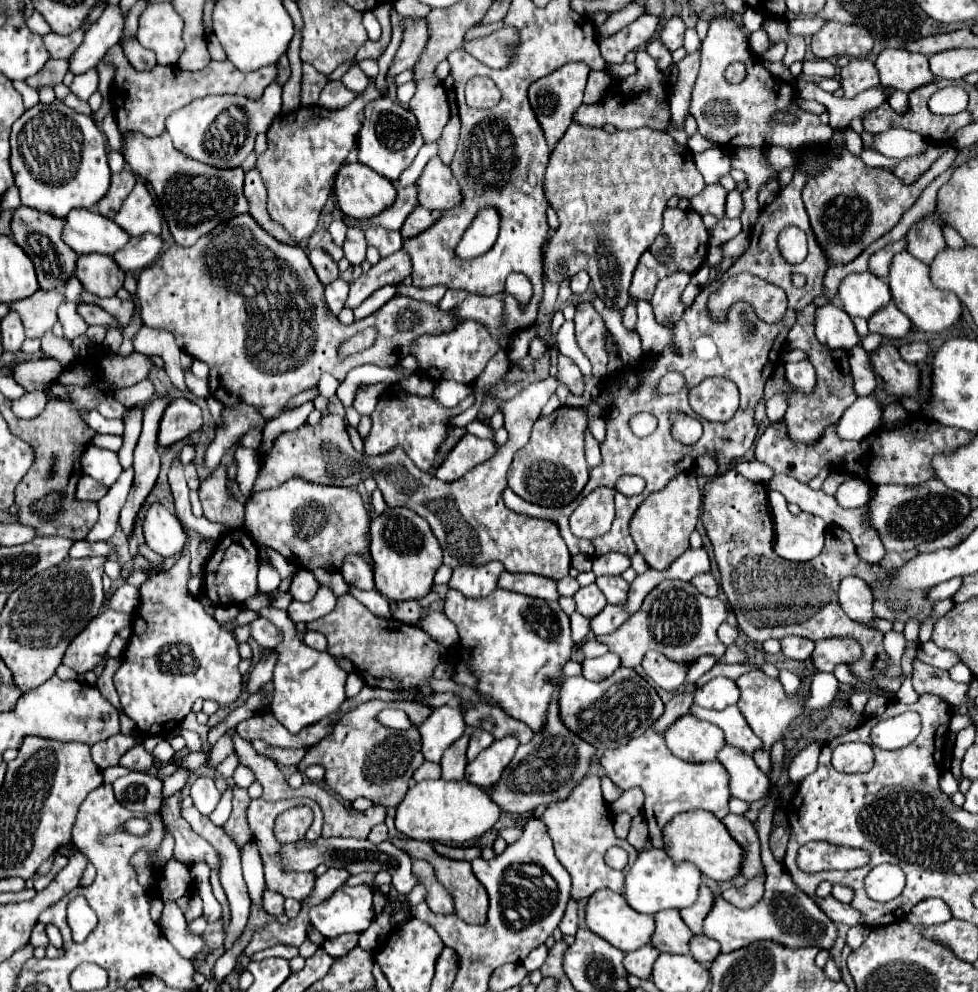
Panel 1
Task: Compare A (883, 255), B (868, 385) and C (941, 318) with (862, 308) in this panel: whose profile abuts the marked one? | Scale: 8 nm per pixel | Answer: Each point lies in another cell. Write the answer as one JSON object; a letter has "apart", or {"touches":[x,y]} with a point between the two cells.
{"A":{"touches":[876,276]},"B":"apart","C":{"touches":[890,290]}}

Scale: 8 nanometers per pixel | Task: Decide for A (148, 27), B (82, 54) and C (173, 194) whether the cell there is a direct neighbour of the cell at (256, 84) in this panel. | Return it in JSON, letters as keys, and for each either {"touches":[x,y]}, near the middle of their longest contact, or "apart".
{"A":{"touches":[166,65]},"B":{"touches":[107,51]},"C":{"touches":[142,132]}}

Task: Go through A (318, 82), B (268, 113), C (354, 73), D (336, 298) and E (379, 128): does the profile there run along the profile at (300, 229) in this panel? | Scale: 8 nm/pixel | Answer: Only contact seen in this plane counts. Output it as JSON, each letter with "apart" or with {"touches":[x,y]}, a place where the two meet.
{"A":{"touches":[309,104]},"B":{"touches":[271,122]},"C":{"touches":[367,76]},"D":"apart","E":{"touches":[364,118]}}

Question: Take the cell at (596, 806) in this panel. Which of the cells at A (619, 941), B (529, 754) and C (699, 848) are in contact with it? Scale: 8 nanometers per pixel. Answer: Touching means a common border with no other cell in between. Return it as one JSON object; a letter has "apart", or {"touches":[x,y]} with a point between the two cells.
{"A":{"touches":[606,889]},"B":{"touches":[566,796]},"C":"apart"}

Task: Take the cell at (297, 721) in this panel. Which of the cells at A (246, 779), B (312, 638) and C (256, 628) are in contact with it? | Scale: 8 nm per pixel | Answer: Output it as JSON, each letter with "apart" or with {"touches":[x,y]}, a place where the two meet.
{"A":"apart","B":{"touches":[312,647]},"C":{"touches":[276,627]}}

